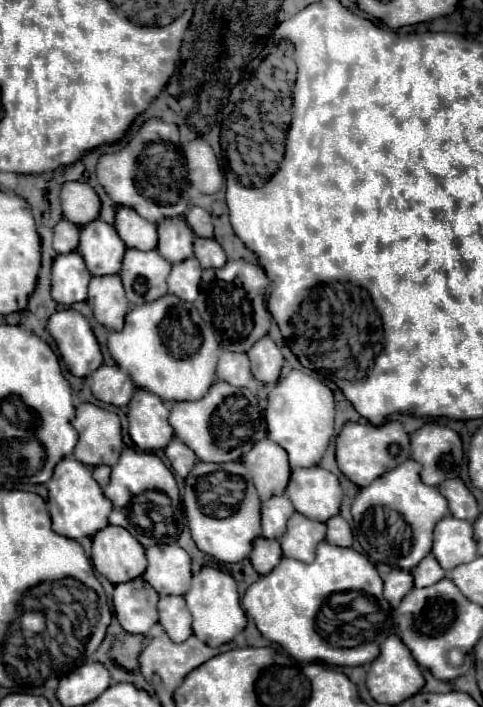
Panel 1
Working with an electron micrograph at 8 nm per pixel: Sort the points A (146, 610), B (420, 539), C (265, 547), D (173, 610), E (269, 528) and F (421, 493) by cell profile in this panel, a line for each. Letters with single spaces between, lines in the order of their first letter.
A
B F
C
D
E

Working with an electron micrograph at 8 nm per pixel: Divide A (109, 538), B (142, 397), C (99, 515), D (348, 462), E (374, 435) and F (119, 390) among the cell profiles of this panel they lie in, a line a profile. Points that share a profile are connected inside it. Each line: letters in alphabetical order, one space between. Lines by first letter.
A
B
C
D E
F

